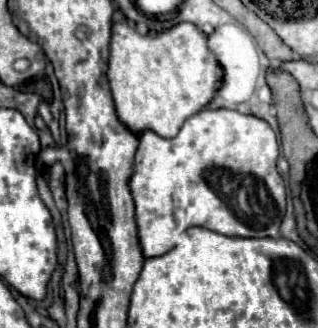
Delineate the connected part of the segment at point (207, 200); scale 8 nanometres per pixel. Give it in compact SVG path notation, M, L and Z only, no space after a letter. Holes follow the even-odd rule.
M203 109L189 117L173 139L157 137L145 131L139 137L135 155L135 173L129 181L135 199L135 221L143 257L159 257L177 245L177 237L189 227L205 227L227 237L279 237L279 225L285 215L285 183L277 173L277 137L273 129L253 117L229 109ZM227 169L233 175L253 175L261 179L271 195L269 219L255 219L251 227L243 225L221 197L207 185L205 173Z

